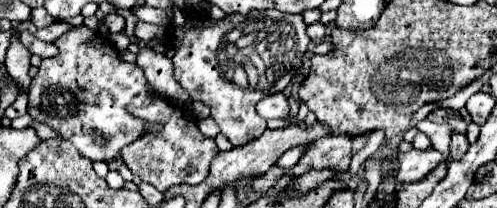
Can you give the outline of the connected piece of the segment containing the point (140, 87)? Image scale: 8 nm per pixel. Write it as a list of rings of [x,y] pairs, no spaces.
[[[80,25],[64,33],[60,39],[56,39],[54,45],[60,49],[60,53],[56,57],[42,59],[38,67],[38,75],[32,79],[28,87],[28,113],[34,121],[50,125],[56,133],[68,139],[90,161],[106,161],[106,163],[116,159],[126,145],[140,139],[146,131],[160,131],[160,123],[138,119],[126,109],[128,105],[146,107],[152,103],[148,81],[138,65],[120,61],[118,51],[110,45],[110,41],[104,35],[94,33],[88,27]]]

